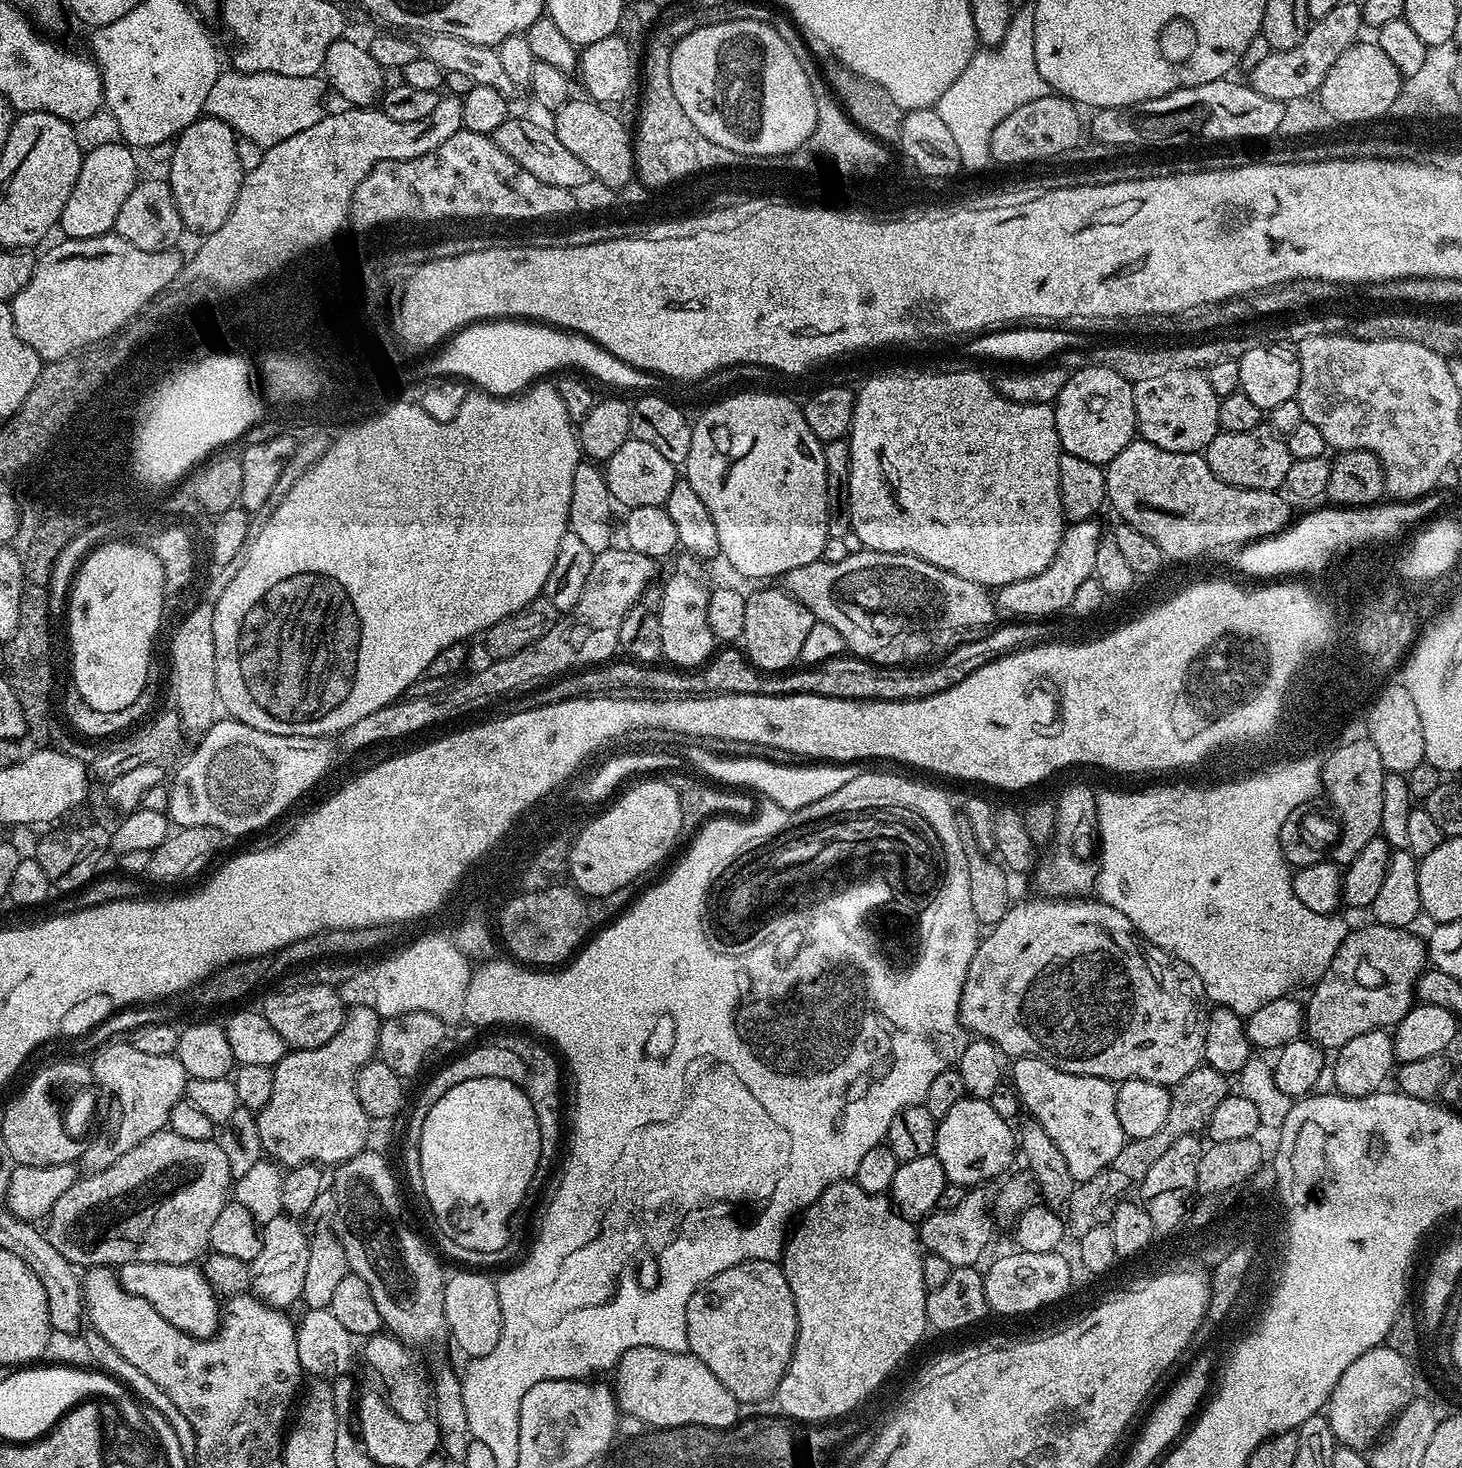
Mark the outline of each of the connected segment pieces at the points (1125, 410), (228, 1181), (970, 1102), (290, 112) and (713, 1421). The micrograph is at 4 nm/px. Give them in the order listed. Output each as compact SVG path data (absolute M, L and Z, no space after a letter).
M1086 366L1069 375L1054 407L1061 449L1074 458L1106 466L1126 450L1131 440L1137 439L1132 384L1106 366Z
M170 1130L156 1132L146 1138L146 1142L138 1142L134 1150L122 1154L118 1162L106 1166L106 1170L81 1175L74 1186L54 1202L46 1217L46 1235L52 1242L68 1240L68 1232L72 1232L70 1262L80 1270L130 1262L190 1264L209 1251L210 1230L222 1206L229 1203L233 1188L230 1162L226 1162L226 1154L222 1154L215 1139L193 1142L190 1138L178 1138L178 1134Z
M965 1098L937 1123L934 1154L942 1162L942 1170L951 1183L984 1186L995 1176L1003 1177L1013 1167L1012 1159L1018 1156L1018 1136L1013 1125L994 1110L991 1102Z
M221 71L207 94L203 111L232 127L237 137L257 144L260 150L272 148L278 142L314 126L326 115L324 108L326 84L319 75L290 78L273 72Z
M638 1346L621 1354L615 1365L616 1402L619 1411L626 1416L641 1419L652 1430L661 1428L680 1428L684 1424L704 1424L707 1428L719 1428L727 1430L737 1423L736 1408L738 1401L732 1397L730 1390L710 1374L710 1370L697 1356L688 1352L671 1352L670 1350L658 1350L654 1346Z

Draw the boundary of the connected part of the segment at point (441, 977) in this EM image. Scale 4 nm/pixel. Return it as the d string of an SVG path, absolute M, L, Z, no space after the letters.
M449 937L422 938L384 961L376 974L373 973L375 998L372 1006L383 1019L402 1013L422 1012L434 1014L445 1024L460 1022L472 974L471 961L465 959Z

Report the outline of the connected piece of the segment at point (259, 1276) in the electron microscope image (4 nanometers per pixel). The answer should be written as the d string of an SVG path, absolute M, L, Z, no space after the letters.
M283 1214L275 1216L270 1223L263 1225L262 1250L258 1258L250 1262L251 1291L270 1307L288 1310L295 1300L297 1303L301 1299L302 1286L306 1282L306 1266L310 1259L308 1237L305 1225L299 1219Z

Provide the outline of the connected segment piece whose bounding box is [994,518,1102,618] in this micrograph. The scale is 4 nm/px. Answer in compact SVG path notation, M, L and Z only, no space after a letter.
M1099 519L1083 520L1077 524L1068 524L1064 537L1046 570L1034 578L1022 582L1010 582L995 589L996 607L1001 613L1009 612L1012 618L1052 618L1055 612L1071 609L1074 593L1082 582L1093 579L1094 562L1098 558L1098 546L1102 539Z

